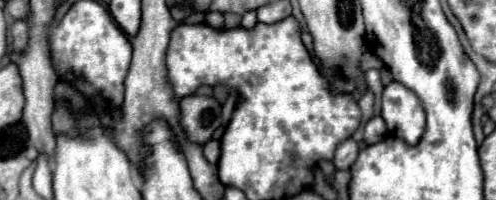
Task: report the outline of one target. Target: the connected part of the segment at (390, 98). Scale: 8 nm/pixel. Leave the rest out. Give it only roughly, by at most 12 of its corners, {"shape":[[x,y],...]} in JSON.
{"shape":[[391,81],[381,95],[389,133],[417,145],[425,131],[421,99]]}

